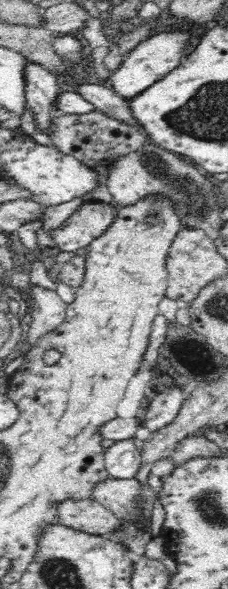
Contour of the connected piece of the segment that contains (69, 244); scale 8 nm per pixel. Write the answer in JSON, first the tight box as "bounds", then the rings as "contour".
{"bounds":[48,203,116,252],"contour":[[[83,203],[60,226],[48,232],[61,251],[73,252],[100,237],[112,225],[116,214],[114,204]]]}

